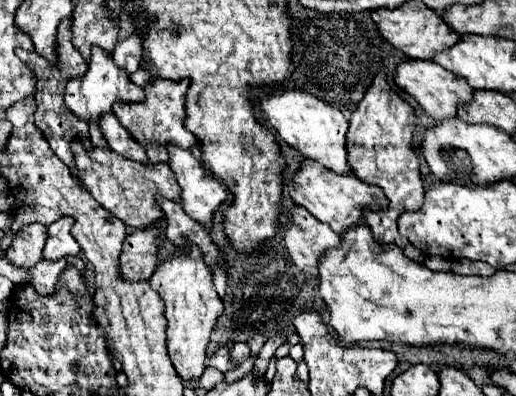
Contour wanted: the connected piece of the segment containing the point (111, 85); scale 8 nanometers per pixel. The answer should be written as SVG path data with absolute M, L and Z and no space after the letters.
M93 48L91 62L87 64L87 74L83 78L71 80L71 84L67 84L67 92L65 92L67 108L85 122L99 122L99 118L105 112L113 112L113 104L117 104L117 102L131 104L131 102L143 102L143 100L145 100L143 90L139 86L135 86L129 80L129 76L123 74L123 70L113 64L113 58L105 56L105 52L101 48Z

